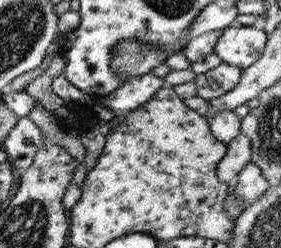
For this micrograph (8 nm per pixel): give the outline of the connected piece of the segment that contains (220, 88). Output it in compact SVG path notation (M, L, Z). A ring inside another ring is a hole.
M221 63L204 74L196 75L193 81L196 84L197 96L201 96L203 99L212 99L230 92L238 85L241 73L242 69Z

